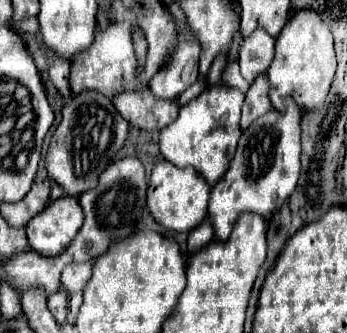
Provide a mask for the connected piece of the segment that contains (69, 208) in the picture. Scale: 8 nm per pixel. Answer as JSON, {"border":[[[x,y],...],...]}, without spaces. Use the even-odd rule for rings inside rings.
{"border":[[[74,196],[52,200],[26,226],[28,246],[42,256],[58,256],[84,224],[84,214]]]}

